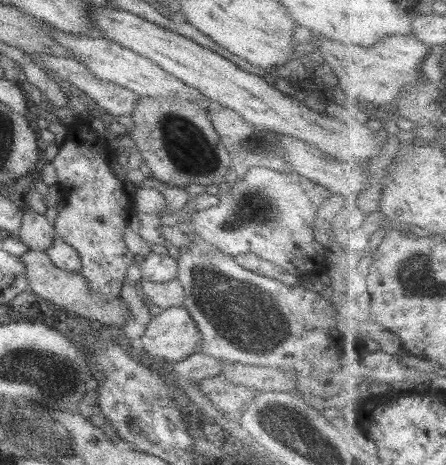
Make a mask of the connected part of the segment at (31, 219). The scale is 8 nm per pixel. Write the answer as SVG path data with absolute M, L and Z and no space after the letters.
M29 208L22 213L22 221L16 235L28 250L34 246L45 250L52 245L56 236L54 228L47 223L45 217Z

